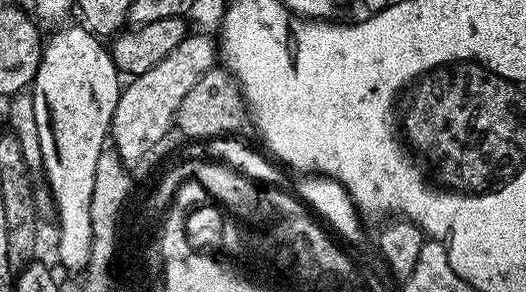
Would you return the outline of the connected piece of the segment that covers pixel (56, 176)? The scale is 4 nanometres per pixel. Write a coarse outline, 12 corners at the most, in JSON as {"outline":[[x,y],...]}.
{"outline":[[83,25],[30,87],[60,262],[88,265],[90,204],[122,75]]}

